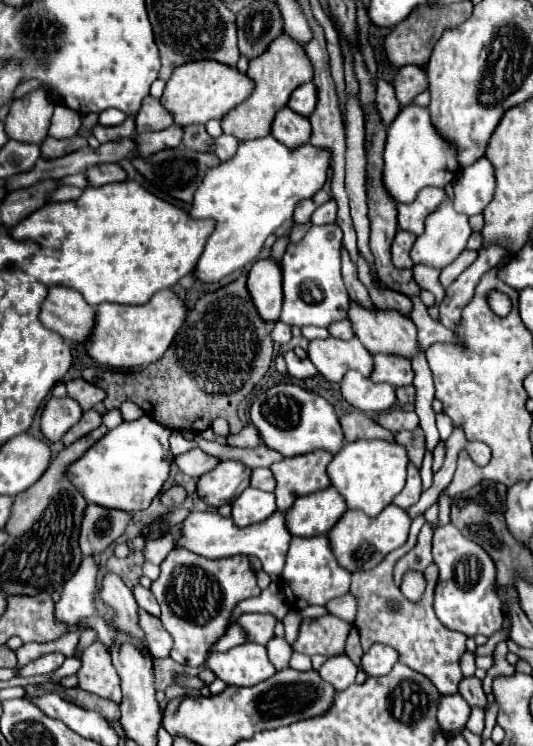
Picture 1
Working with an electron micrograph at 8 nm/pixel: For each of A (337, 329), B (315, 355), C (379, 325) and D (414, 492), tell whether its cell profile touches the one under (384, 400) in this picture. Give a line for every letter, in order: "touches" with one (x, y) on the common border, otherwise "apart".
A: apart
B: touches (356, 371)
C: apart
D: apart

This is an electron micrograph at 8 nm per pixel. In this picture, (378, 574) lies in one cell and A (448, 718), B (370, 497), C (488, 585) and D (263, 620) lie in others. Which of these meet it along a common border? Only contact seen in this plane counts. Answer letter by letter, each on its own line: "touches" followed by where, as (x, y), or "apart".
A: touches (449, 693)
B: apart
C: touches (433, 607)
D: apart

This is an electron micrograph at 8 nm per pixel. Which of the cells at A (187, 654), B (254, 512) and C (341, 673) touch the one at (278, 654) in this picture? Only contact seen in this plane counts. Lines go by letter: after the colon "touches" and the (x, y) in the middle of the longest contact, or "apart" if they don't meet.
A: apart
B: apart
C: apart

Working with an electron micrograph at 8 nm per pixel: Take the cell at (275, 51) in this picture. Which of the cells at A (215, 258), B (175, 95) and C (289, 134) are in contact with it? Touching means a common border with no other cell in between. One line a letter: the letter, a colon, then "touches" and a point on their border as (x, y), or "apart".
A: touches (254, 138)
B: touches (242, 100)
C: touches (274, 118)

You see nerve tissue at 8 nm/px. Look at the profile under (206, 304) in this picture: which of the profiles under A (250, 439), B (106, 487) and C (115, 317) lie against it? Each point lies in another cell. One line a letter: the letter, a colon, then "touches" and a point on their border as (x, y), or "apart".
A: touches (236, 432)
B: touches (159, 421)
C: touches (158, 358)

